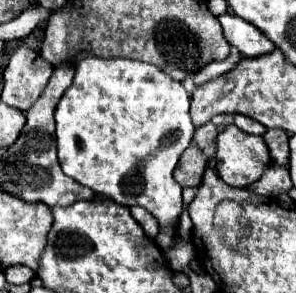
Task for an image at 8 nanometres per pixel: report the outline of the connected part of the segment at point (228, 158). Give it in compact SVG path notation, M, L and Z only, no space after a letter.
M227 125L217 137L215 169L231 187L249 187L271 163L263 137L249 135L237 125Z

